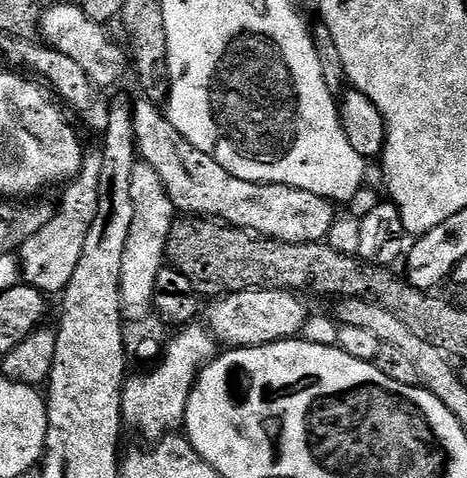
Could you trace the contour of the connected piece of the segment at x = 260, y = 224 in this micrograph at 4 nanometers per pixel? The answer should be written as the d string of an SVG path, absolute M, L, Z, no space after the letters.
M145 99L139 100L133 107L133 128L137 134L140 158L160 176L178 212L186 211L184 214L189 217L208 217L230 227L247 226L255 230L258 236L275 239L280 243L305 244L328 240L329 230L339 218L339 211L336 211L323 196L309 191L308 186L295 187L291 183L252 183L249 179L241 179L228 167L224 167L208 150L199 148L188 140L173 125L162 108L160 111L155 104L148 103Z

